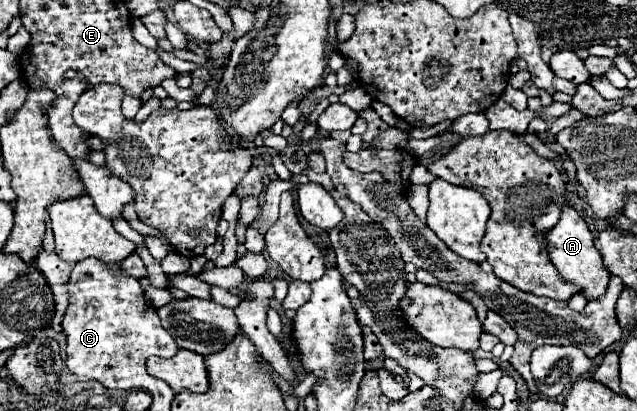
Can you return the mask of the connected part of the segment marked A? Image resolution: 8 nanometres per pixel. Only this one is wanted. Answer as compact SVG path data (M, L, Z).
M565 205L559 223L545 237L549 239L549 257L553 265L557 267L561 279L567 283L575 283L587 301L603 297L607 291L607 283L609 283L609 271L603 267L601 255L593 243L595 237L589 231L587 223L581 219L581 215L573 207Z

